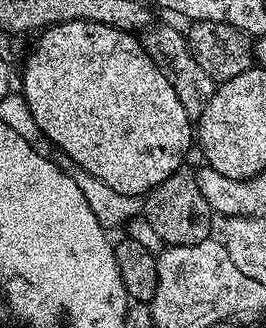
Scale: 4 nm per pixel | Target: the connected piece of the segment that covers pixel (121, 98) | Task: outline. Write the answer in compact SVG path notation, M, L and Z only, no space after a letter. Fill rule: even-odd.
M75 20L74 22L61 22L57 26L47 26L36 35L37 43L29 50L29 55L25 58L25 67L21 70L21 94L25 97L25 106L29 109L29 114L33 117L33 122L45 133L45 138L49 142L54 142L67 157L74 163L74 167L86 170L91 176L103 180L107 188L115 188L115 192L120 194L132 194L134 196L144 196L153 190L167 176L171 176L177 170L182 169L185 157L189 154L189 149L195 146L195 126L187 116L183 104L179 104L179 96L175 96L175 88L163 76L163 72L153 63L151 56L141 46L140 37L136 33L111 28L107 24L98 22L84 22Z

